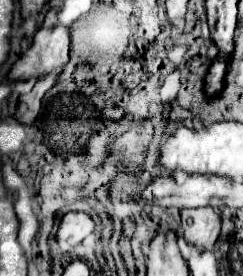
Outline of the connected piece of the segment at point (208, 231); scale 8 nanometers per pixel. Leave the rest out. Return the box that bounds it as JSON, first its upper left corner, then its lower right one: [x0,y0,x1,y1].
[180,206,222,250]

